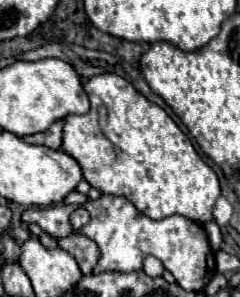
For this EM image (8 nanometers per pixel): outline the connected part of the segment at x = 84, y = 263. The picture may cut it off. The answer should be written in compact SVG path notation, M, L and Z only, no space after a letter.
M71 233L67 237L57 237L55 241L59 247L63 247L65 251L69 251L75 257L75 261L79 263L79 267L85 275L93 271L93 267L99 261L99 247L95 245L95 241L91 241L89 237L83 237L79 233Z

